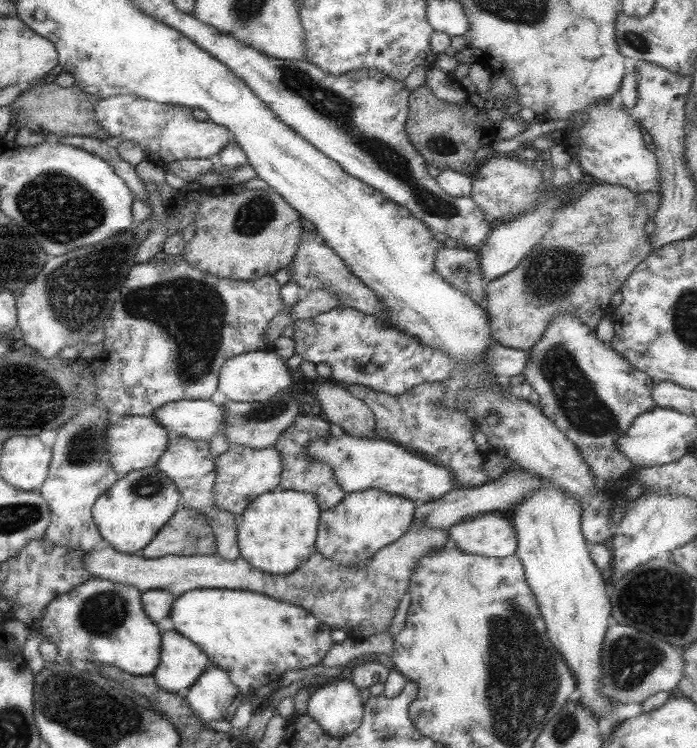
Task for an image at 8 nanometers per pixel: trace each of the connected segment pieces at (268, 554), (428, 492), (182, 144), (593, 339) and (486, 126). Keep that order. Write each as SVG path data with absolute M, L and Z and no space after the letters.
M288 489L258 495L239 517L237 546L239 557L259 572L288 575L297 570L315 551L320 506L316 496Z
M335 431L330 438L318 438L308 446L308 455L316 461L328 463L345 493L378 489L404 497L415 504L438 500L457 488L451 470L435 465L423 457L408 452L400 445L384 439L356 438Z
M131 95L99 99L95 106L95 118L104 131L108 131L117 143L132 141L142 147L146 159L157 163L169 163L187 158L207 158L222 152L232 141L231 132L211 121L196 120L192 110L169 104L158 104Z
M560 311L552 321L540 341L531 349L528 363L524 367L524 380L534 388L540 398L538 408L576 445L584 462L590 466L590 472L596 479L618 481L624 479L630 470L635 469L631 460L618 449L616 441L624 435L637 415L652 410L656 406L652 400L652 388L655 382L644 372L636 370L610 344L600 341L595 330L588 327L574 315Z
M424 85L411 92L408 106L405 130L410 142L427 164L441 171L450 169L474 177L481 164L474 154L479 148L498 141L497 126L493 126L487 118L486 109L478 109L468 100L460 104L448 104L434 97Z

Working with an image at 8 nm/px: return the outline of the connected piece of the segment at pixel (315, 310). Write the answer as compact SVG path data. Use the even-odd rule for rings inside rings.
M316 289L304 292L302 298L290 307L292 320L304 320L315 317L339 306L338 297L326 289Z

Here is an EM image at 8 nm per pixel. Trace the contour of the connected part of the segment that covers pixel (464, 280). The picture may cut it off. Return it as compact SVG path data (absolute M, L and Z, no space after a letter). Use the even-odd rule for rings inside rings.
M440 248L434 257L434 268L454 288L462 290L466 296L476 300L476 304L485 307L487 281L482 276L477 249Z

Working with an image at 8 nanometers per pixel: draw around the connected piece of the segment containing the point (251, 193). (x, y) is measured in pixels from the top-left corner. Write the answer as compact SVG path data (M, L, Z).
M220 186L214 188L214 198L210 194L210 188L200 194L195 234L180 254L189 265L223 279L254 280L292 262L304 229L299 212L276 192Z

